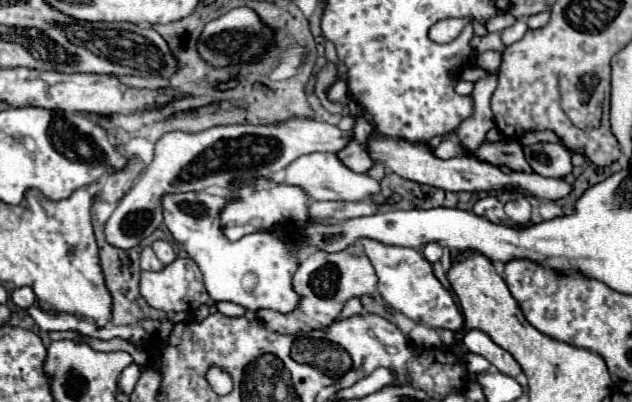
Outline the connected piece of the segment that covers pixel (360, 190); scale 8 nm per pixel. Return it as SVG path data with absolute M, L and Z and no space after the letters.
M310 153L298 157L286 169L286 183L302 185L308 193L308 209L314 201L366 201L380 193L380 181L372 179L368 173L354 173L346 169L336 157L336 153Z

